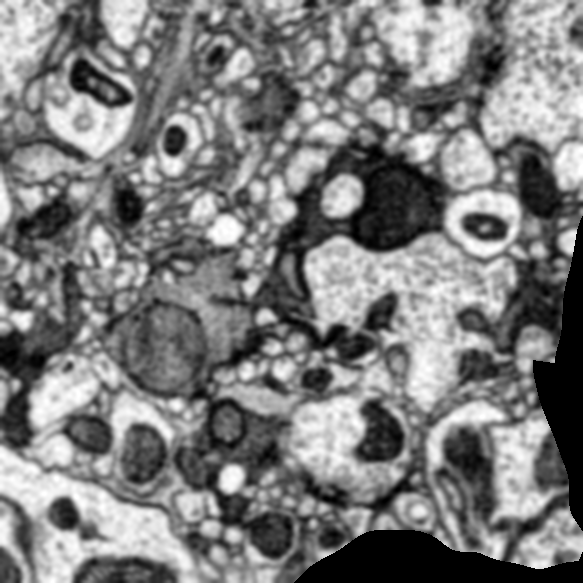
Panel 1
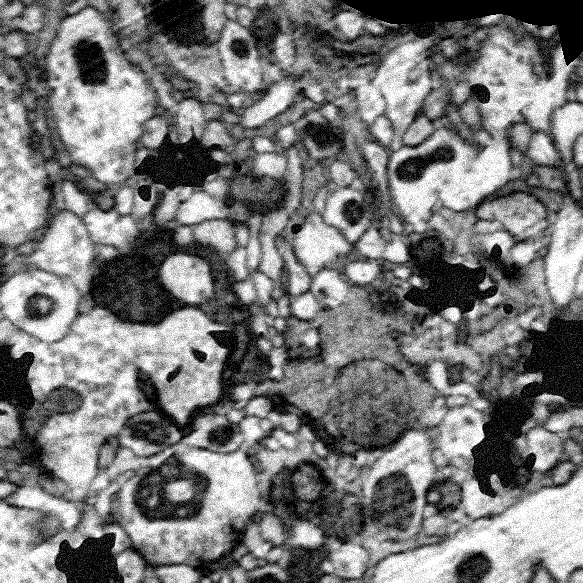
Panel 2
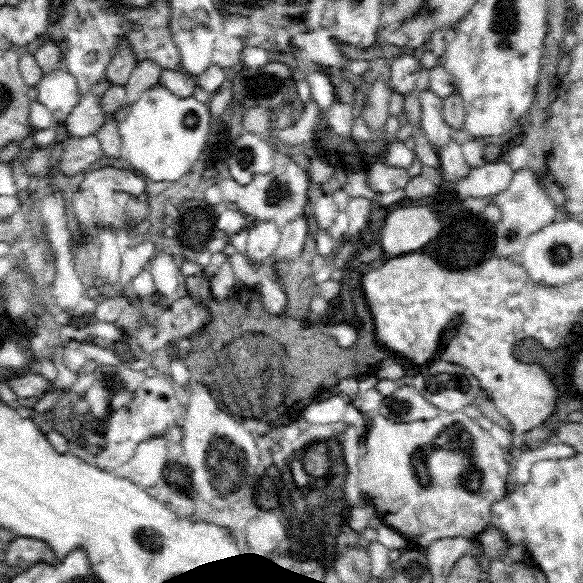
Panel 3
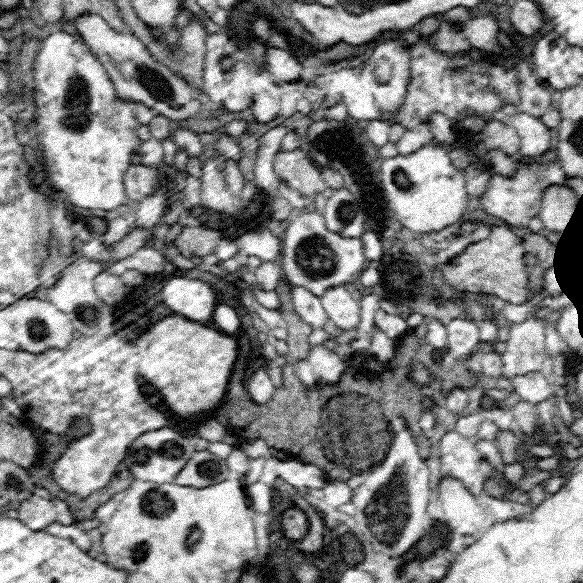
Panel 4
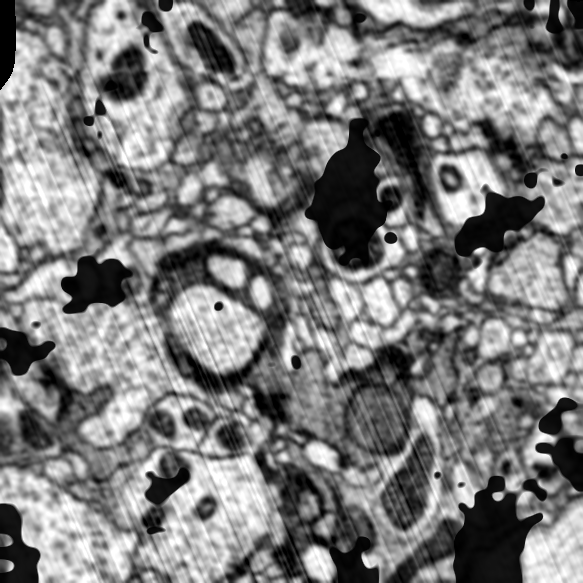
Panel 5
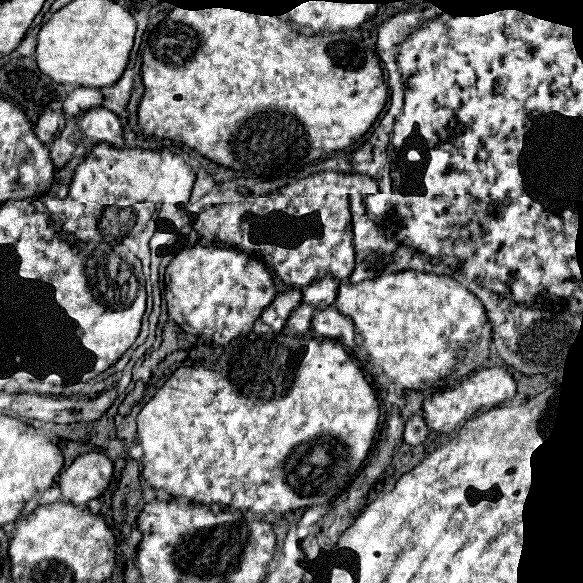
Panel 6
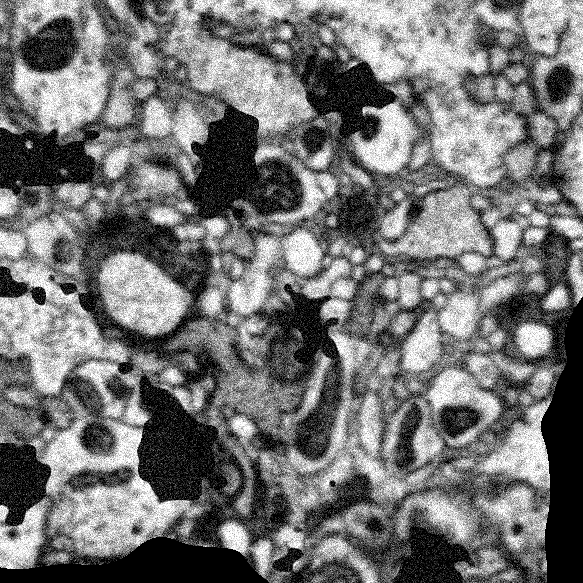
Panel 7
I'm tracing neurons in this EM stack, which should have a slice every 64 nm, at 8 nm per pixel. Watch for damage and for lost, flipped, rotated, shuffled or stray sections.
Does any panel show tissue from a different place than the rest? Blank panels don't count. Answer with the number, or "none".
6

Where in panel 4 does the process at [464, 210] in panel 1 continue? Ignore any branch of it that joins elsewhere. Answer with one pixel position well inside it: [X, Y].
[30, 325]

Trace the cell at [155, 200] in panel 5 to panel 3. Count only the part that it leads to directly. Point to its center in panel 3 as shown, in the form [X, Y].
[472, 152]

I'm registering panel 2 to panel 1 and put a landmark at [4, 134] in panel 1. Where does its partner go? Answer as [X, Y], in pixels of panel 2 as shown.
[552, 181]

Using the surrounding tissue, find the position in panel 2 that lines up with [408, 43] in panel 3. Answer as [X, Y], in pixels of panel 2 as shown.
[189, 93]

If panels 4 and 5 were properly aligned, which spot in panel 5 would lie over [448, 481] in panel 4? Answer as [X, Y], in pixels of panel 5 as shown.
[466, 477]

